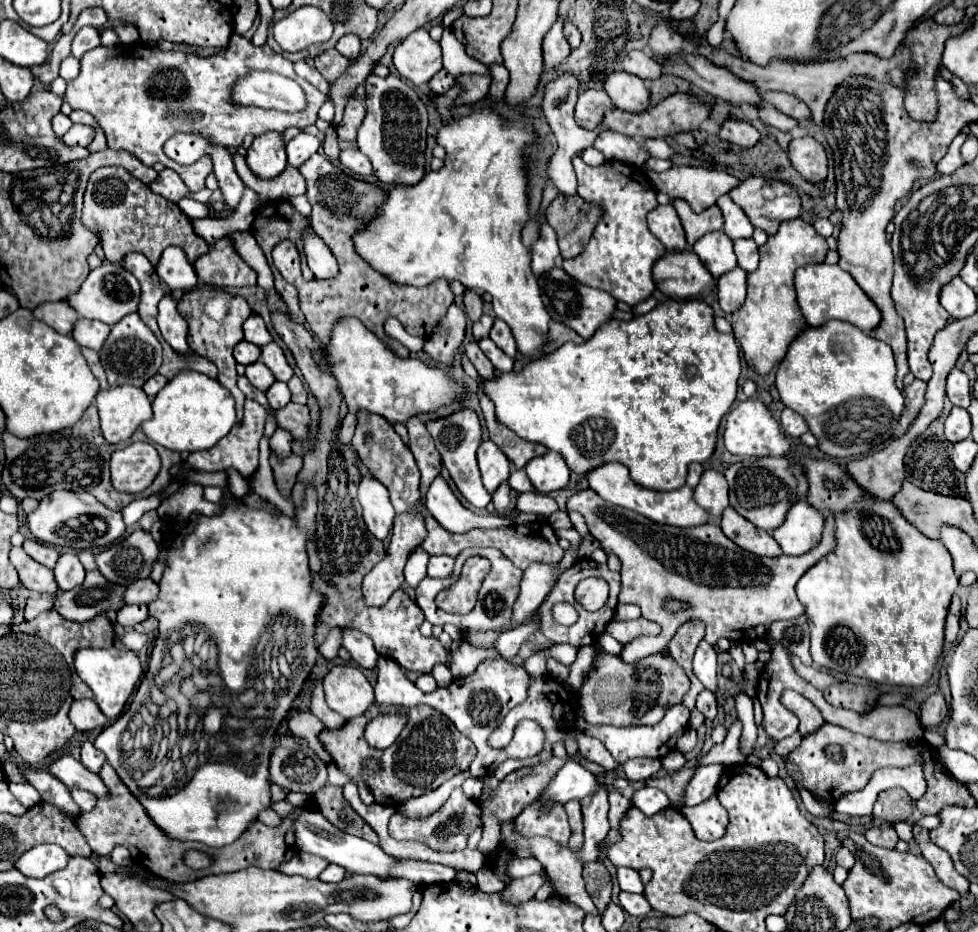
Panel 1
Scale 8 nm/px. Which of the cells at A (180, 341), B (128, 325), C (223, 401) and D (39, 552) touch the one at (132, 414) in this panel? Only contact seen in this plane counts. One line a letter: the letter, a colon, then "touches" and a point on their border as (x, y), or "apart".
A: apart
B: touches (126, 384)
C: touches (151, 415)
D: apart

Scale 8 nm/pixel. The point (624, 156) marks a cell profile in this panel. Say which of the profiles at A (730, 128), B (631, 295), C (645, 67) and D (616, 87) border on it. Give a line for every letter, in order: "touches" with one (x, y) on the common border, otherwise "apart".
A: apart
B: touches (624, 162)
C: apart
D: apart

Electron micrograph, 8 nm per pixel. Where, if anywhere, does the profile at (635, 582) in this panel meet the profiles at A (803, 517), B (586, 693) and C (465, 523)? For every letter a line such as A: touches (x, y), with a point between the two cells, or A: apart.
A: touches (813, 547)
B: touches (640, 658)
C: apart

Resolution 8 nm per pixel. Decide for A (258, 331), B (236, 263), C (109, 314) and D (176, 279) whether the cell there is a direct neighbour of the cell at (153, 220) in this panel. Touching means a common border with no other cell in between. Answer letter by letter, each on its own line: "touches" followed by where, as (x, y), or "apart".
A: apart
B: touches (201, 253)
C: touches (113, 262)
D: touches (177, 246)

